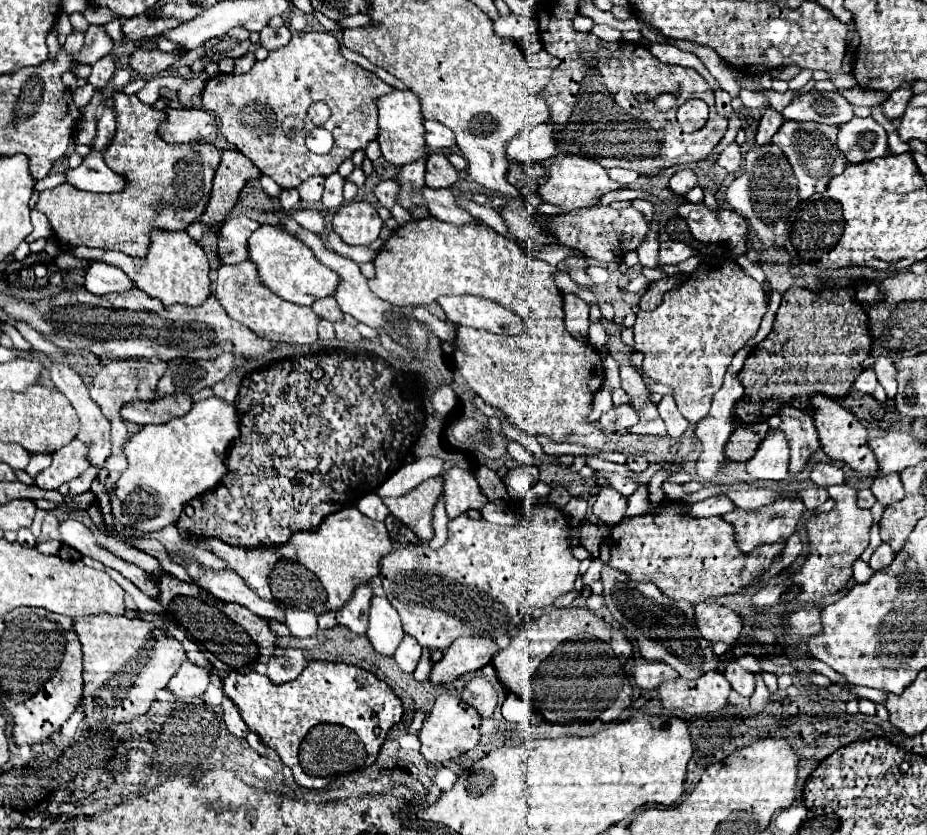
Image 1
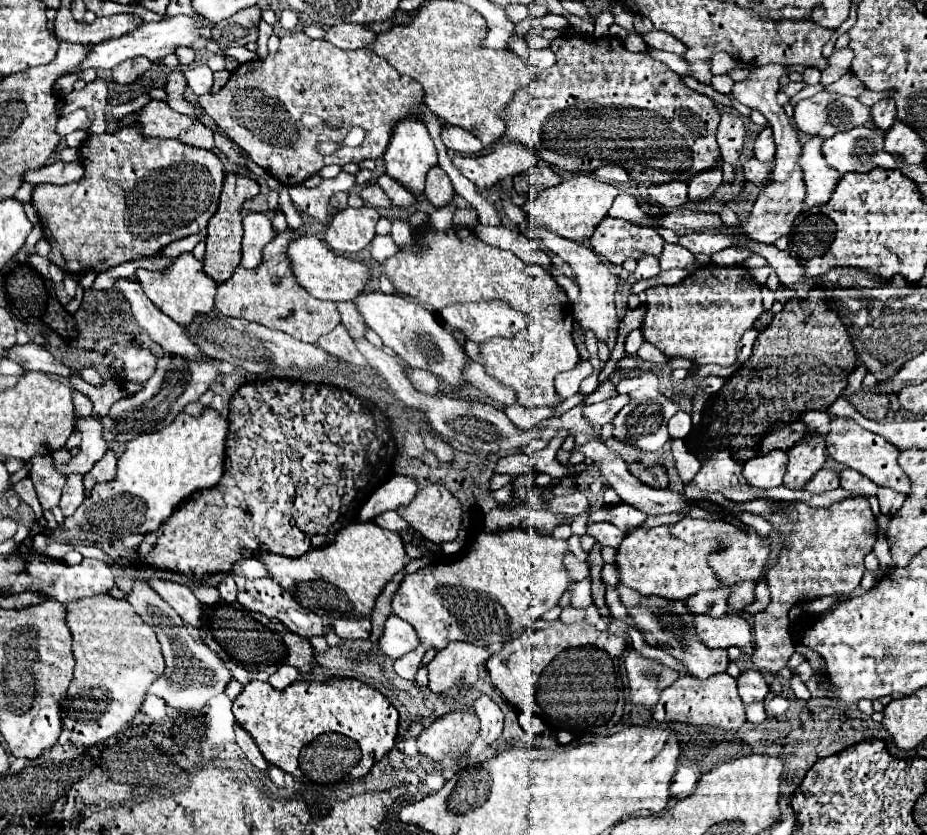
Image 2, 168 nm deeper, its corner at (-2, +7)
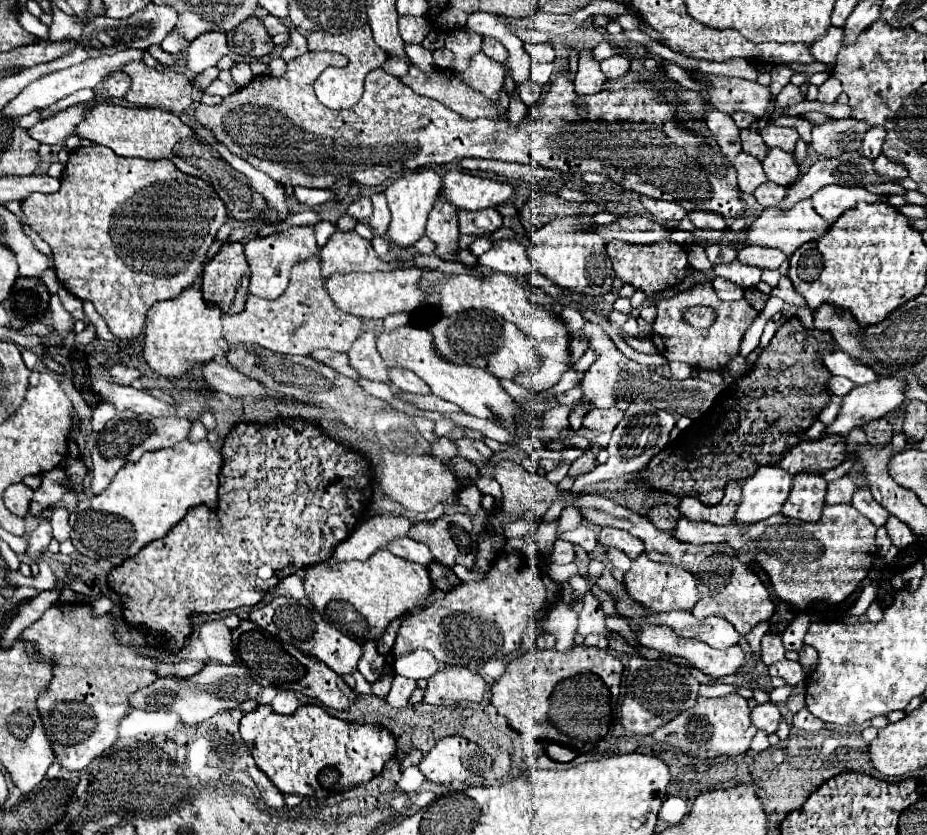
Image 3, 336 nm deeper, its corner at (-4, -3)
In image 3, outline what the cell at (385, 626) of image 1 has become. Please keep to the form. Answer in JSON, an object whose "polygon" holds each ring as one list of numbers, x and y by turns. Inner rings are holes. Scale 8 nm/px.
{"polygon":[[413,651,411,655,403,655,403,659,393,661,395,675,403,675,409,679,429,679,433,677,443,665,427,651]]}

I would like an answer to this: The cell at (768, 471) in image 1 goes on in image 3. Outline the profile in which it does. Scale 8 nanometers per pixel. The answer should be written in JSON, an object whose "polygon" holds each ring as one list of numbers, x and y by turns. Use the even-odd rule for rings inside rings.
{"polygon":[[759,467,741,487,741,503,735,513,735,523,751,525,771,515,777,515,787,501,793,477,779,467]]}

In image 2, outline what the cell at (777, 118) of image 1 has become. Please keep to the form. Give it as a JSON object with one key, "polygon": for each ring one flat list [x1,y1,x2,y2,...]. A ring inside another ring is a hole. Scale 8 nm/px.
{"polygon":[[765,127,757,135,753,151,755,151,755,157,759,161,773,161,773,157,775,157,775,145,773,145,773,129,771,127]]}

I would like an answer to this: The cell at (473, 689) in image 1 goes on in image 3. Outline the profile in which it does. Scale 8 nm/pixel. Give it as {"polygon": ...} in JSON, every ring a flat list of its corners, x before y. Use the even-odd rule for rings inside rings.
{"polygon":[[499,753,493,761,493,771,497,775,497,779,503,779,509,771,511,771,511,759,507,753]]}

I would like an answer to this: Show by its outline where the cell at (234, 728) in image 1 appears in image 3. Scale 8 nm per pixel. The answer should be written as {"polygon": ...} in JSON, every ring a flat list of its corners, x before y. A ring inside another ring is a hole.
{"polygon":[[251,767,251,769,249,769,249,775,251,775,251,779,257,783,257,787,259,787,259,791,261,791,261,797,265,799,265,803,267,803,269,807,275,807,275,809,285,807,285,797,283,797,283,793,267,779,267,775,265,775,263,771,259,771,257,767]]}

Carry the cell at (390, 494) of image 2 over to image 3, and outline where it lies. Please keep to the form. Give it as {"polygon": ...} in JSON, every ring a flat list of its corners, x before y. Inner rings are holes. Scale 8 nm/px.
{"polygon":[[383,515,363,521,347,541,343,541,335,553,335,561,367,561,375,551,387,549,387,545,395,539,407,537,407,531,411,529,411,521,405,517,395,515]]}

